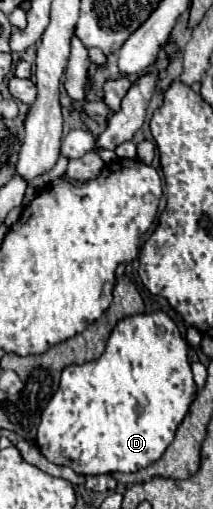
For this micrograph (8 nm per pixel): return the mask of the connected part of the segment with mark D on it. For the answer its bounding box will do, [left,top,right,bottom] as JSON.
[35,311,197,475]

